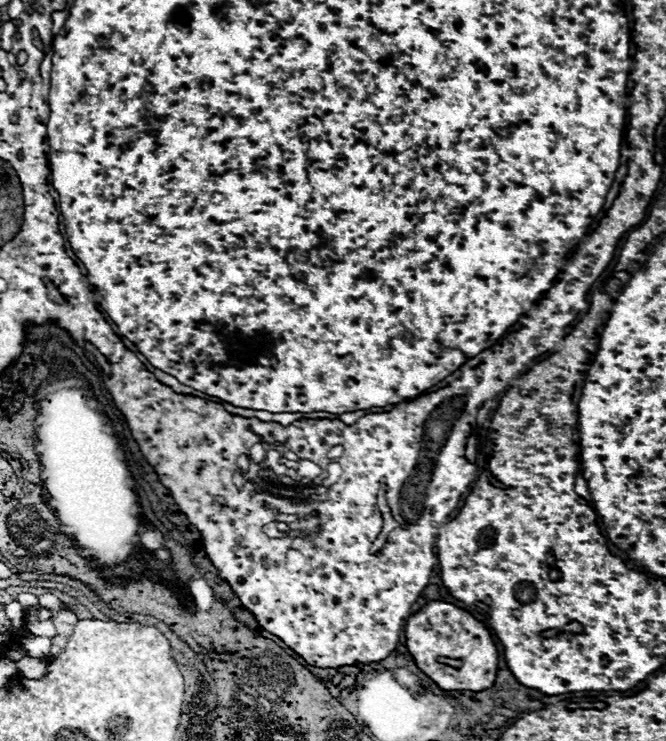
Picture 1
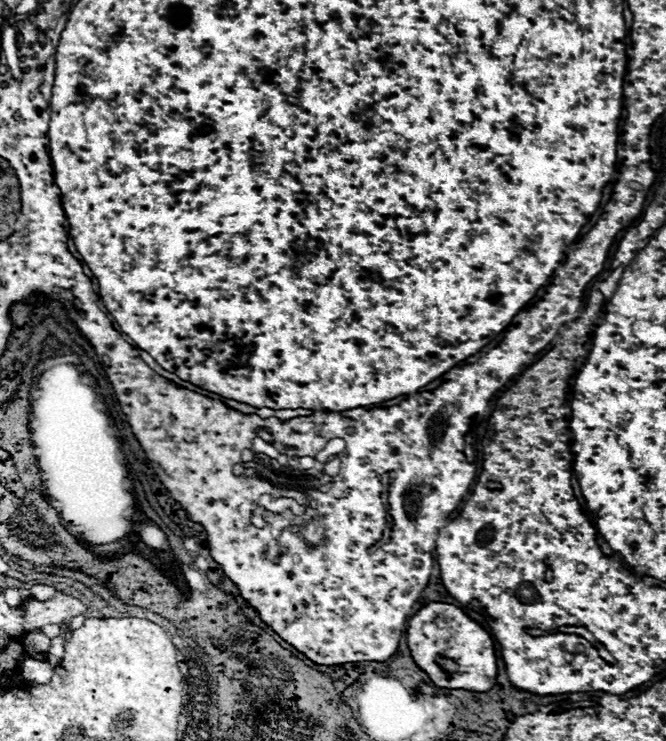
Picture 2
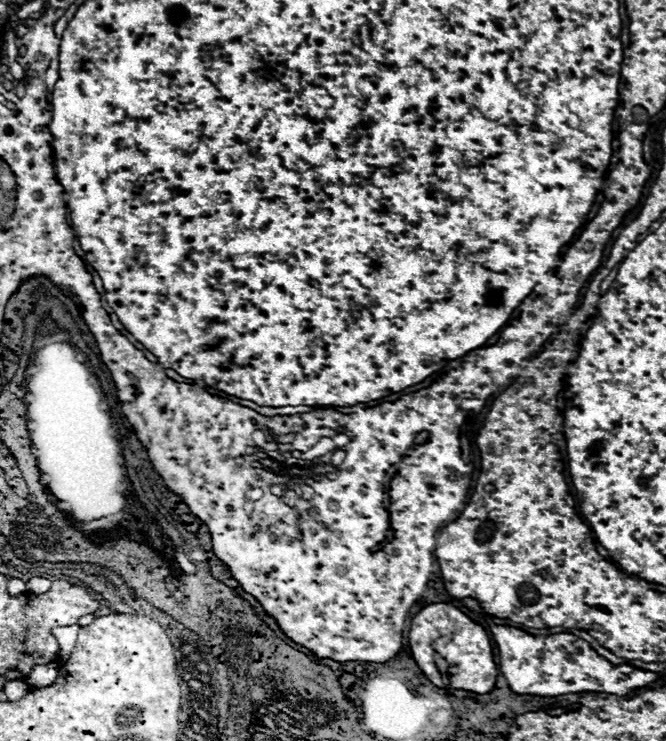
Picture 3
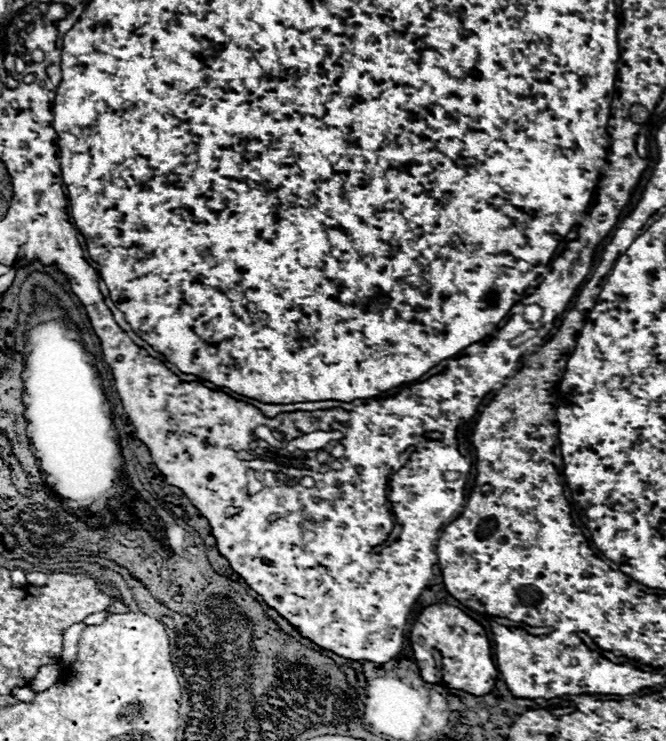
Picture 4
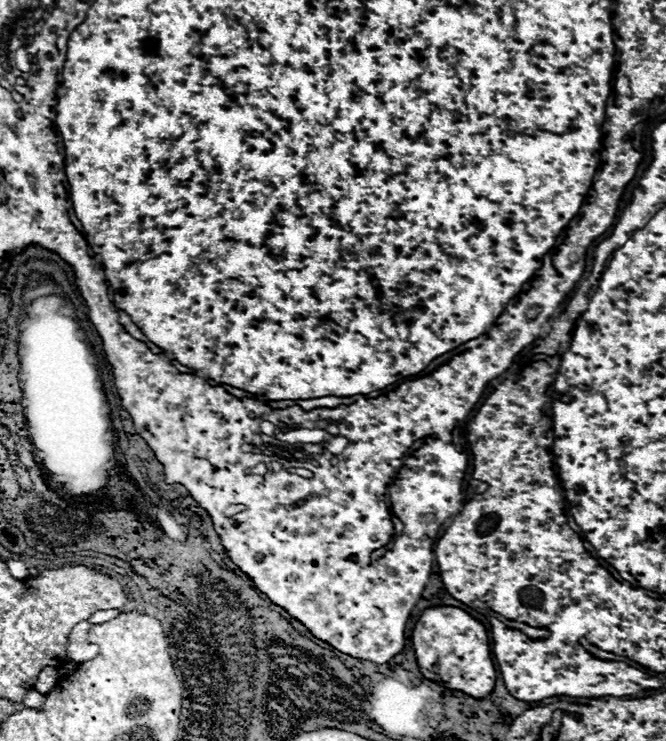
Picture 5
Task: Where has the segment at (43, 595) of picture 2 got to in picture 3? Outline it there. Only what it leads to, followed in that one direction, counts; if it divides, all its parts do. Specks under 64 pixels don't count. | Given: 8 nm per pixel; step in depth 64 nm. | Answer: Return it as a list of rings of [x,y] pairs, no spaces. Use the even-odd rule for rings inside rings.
[[[32,576],[32,578],[28,580],[28,590],[36,592],[36,594],[46,592],[48,588],[50,588],[50,580],[44,578],[44,576]]]

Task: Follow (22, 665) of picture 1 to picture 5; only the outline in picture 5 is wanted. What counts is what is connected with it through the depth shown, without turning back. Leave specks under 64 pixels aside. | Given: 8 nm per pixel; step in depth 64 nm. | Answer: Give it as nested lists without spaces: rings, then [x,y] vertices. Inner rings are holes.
[[[48,666],[48,668],[44,668],[44,670],[40,672],[38,682],[34,684],[34,690],[36,690],[36,692],[46,694],[46,692],[50,692],[50,690],[54,688],[56,680],[58,680],[58,670],[56,670],[56,668],[52,668],[52,666]]]

